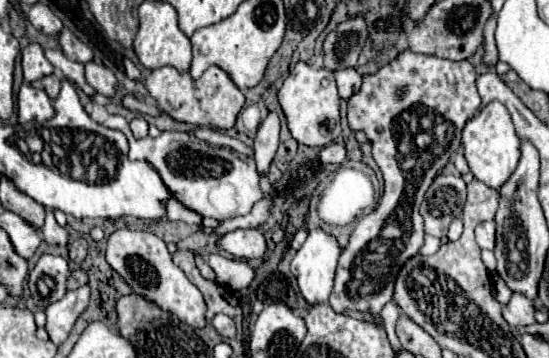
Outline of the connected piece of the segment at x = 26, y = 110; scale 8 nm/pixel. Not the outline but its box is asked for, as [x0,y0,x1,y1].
[18,84,54,122]

